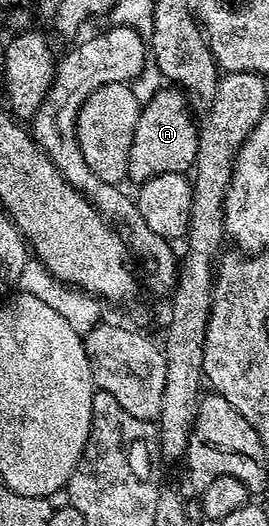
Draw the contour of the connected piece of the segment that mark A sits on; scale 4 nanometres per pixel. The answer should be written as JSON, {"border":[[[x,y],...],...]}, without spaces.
{"border":[[[171,85],[161,86],[160,91],[141,106],[138,125],[134,125],[134,141],[130,141],[127,178],[133,179],[133,184],[142,184],[162,173],[188,173],[193,170],[198,149],[198,127],[195,122],[192,124],[191,113],[183,91]]]}

